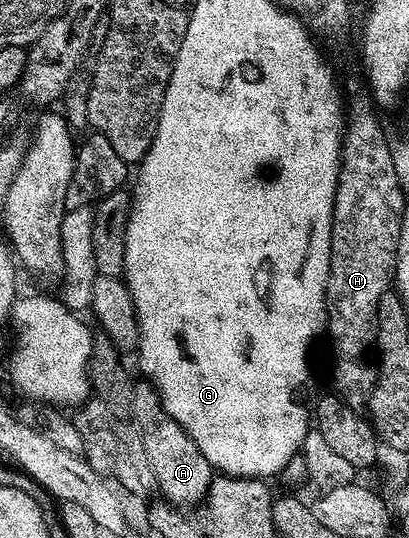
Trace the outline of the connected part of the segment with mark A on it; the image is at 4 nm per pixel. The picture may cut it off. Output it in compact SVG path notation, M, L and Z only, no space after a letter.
M144 379L134 380L133 383L133 412L132 420L141 432L143 447L147 447L147 463L151 463L151 471L157 480L160 496L167 502L178 507L193 507L200 504L209 494L209 485L215 476L215 470L209 460L199 451L199 447L187 435L187 431L175 419L171 419L161 406L161 395Z

